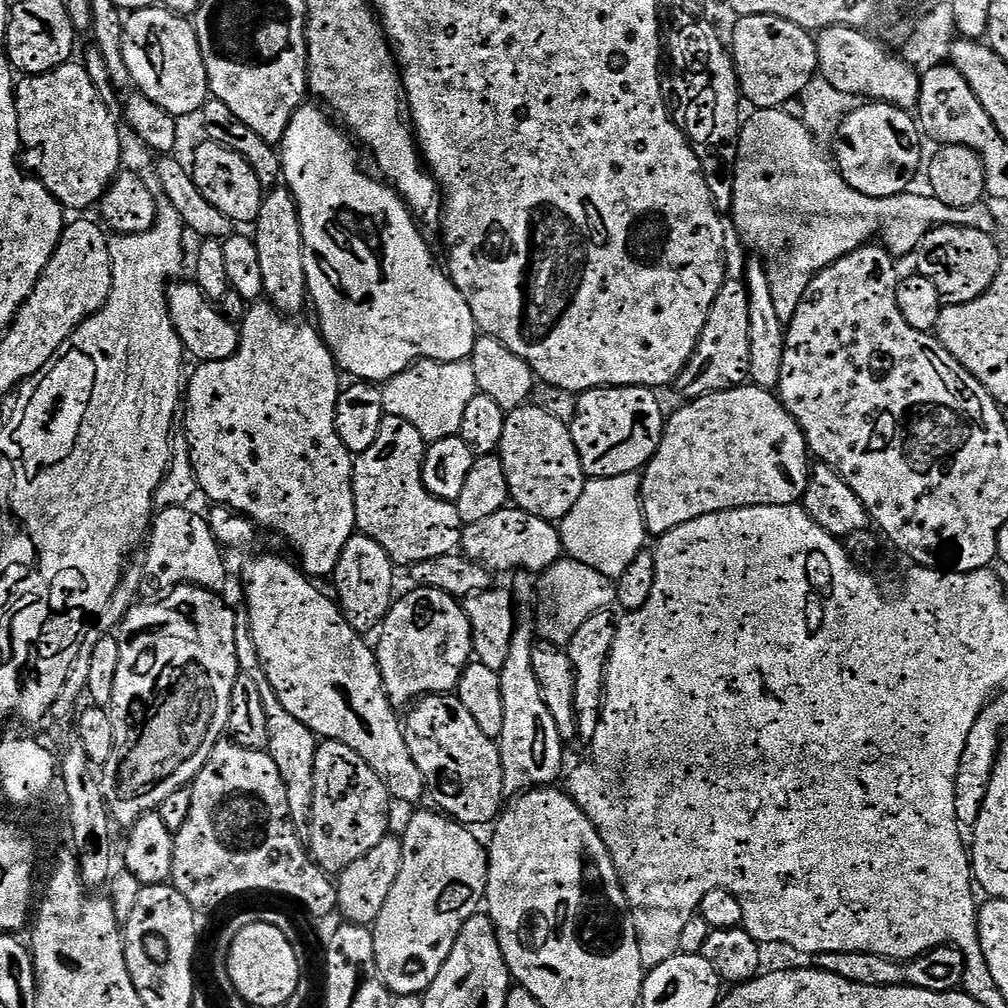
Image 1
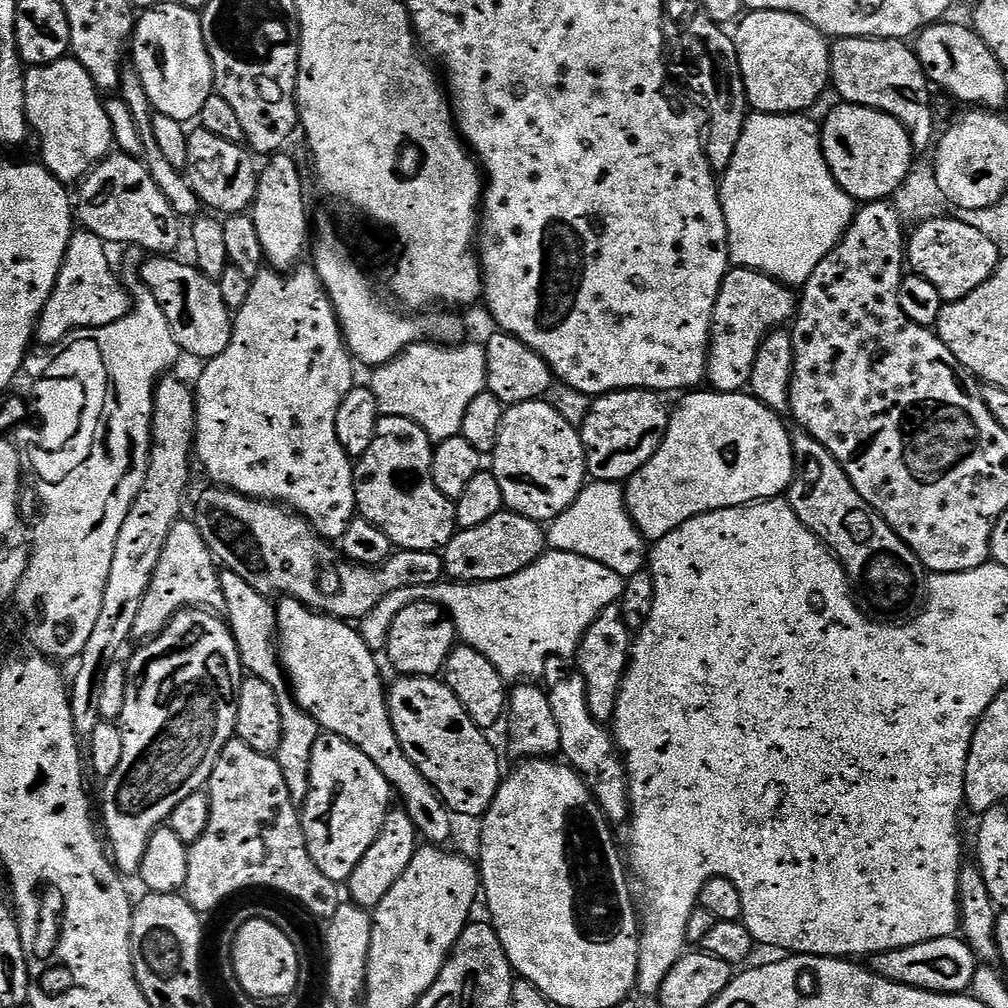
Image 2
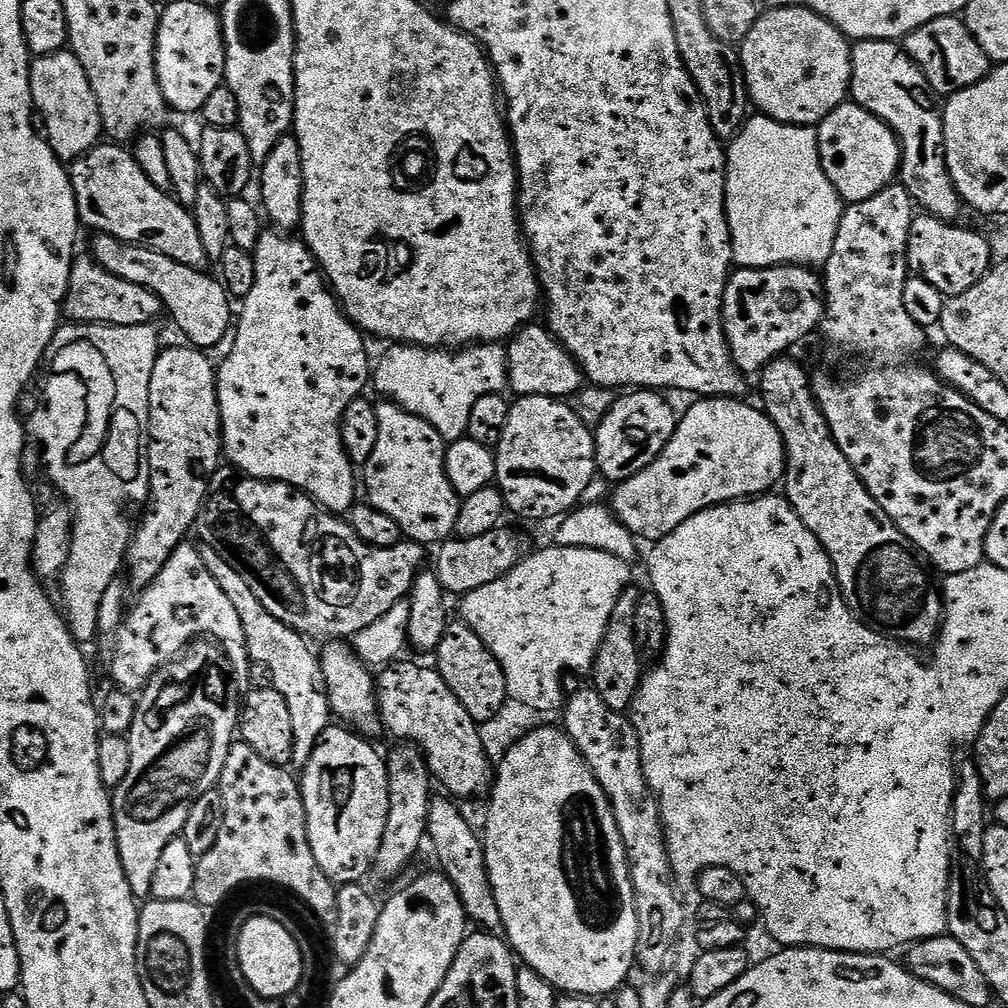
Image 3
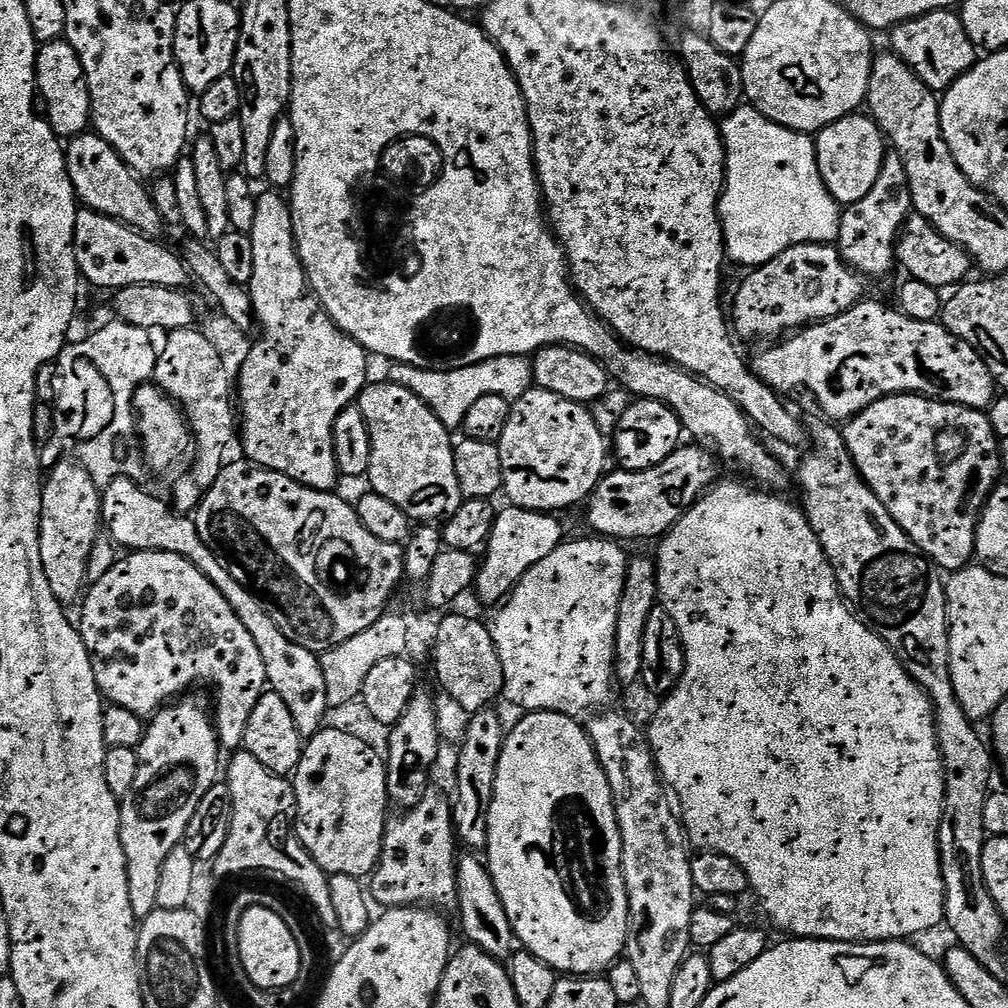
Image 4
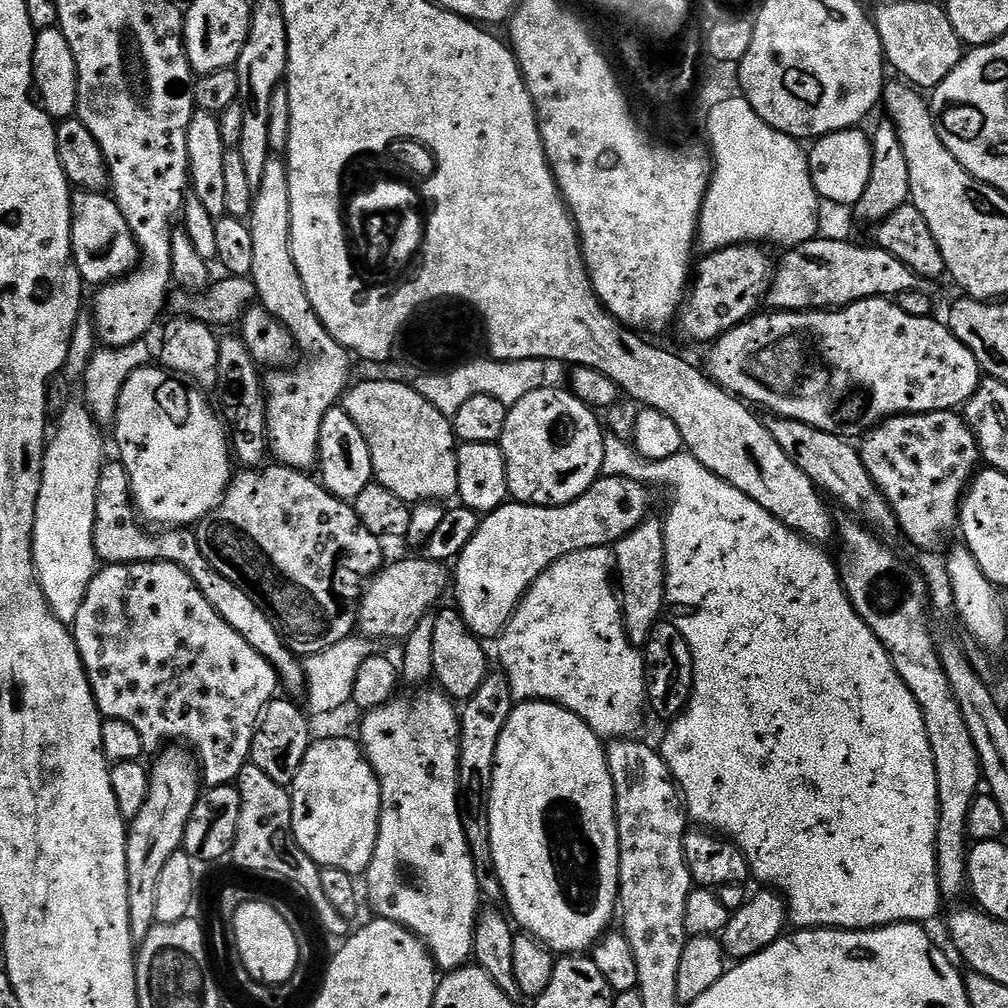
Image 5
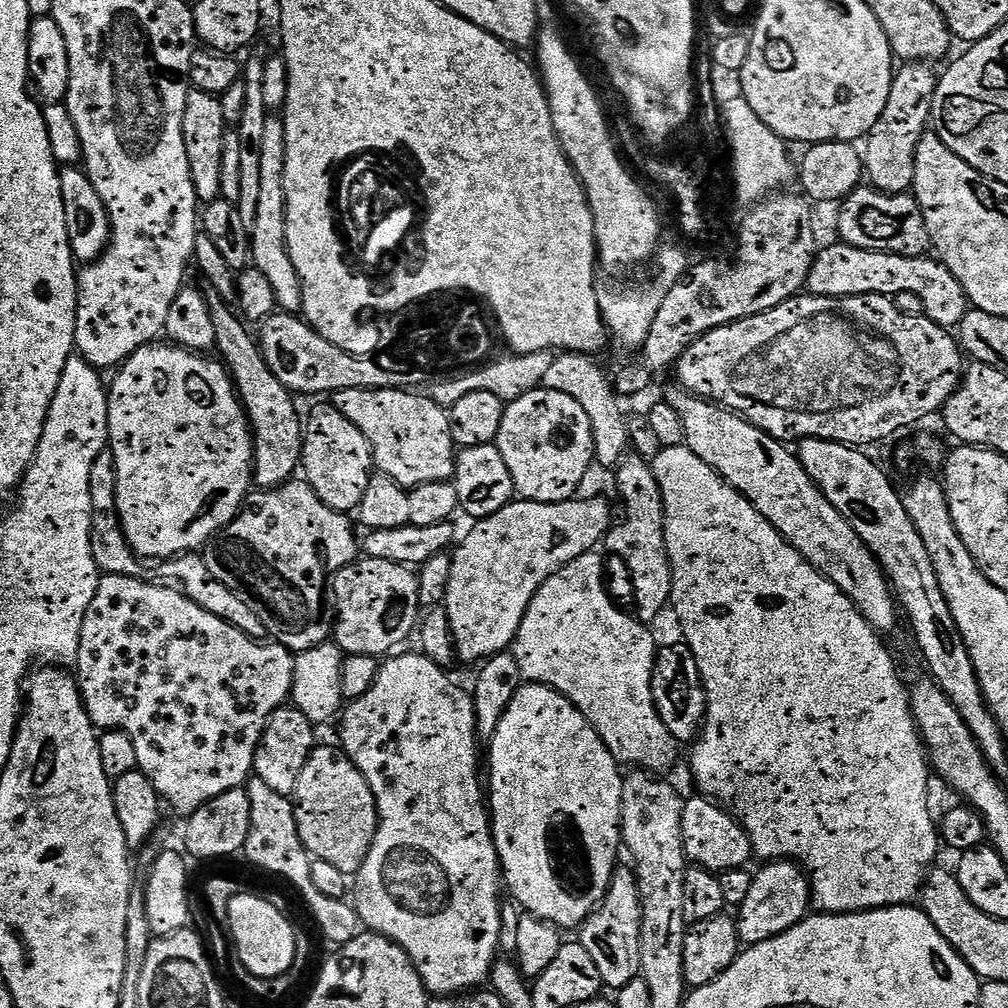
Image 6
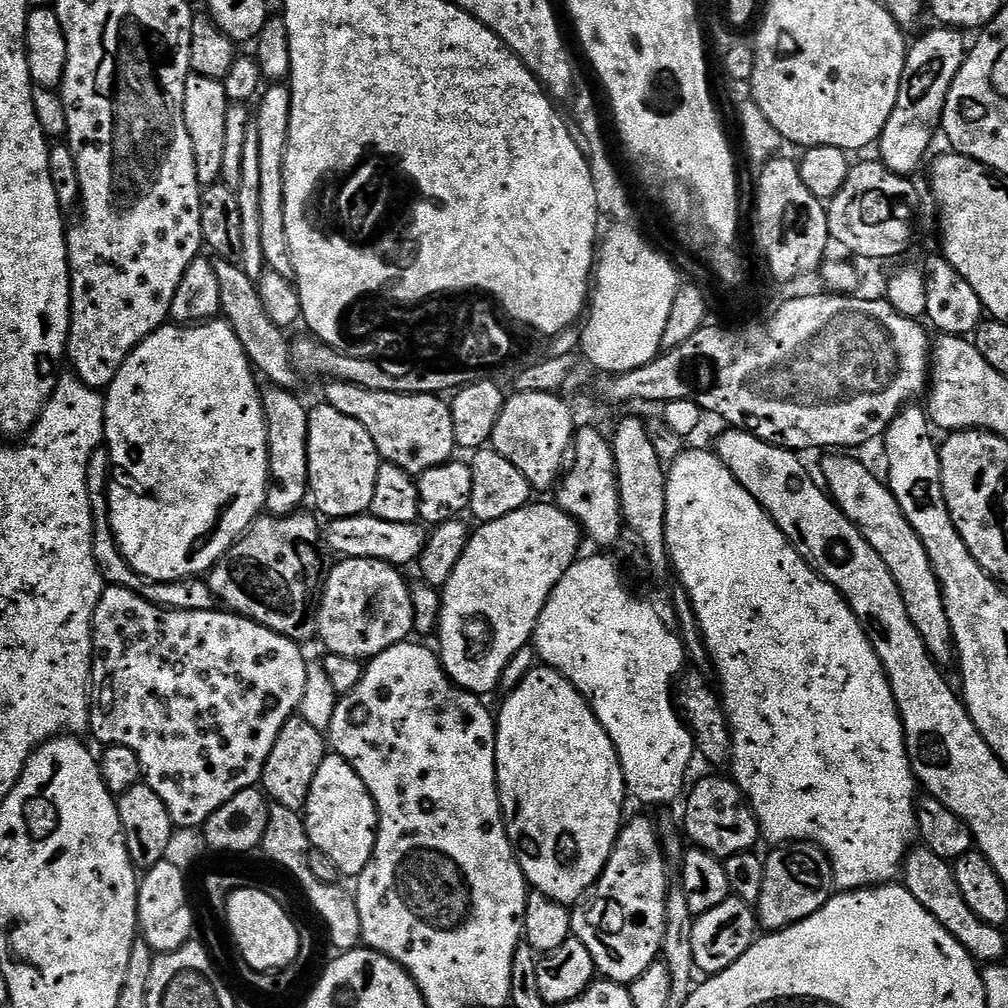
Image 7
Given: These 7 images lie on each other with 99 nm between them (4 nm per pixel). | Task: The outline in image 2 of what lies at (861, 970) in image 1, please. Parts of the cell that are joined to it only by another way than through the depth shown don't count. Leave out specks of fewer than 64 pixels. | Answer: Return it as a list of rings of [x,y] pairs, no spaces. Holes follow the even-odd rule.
[[[959,935],[934,938],[930,942],[918,942],[918,946],[906,946],[889,952],[878,952],[871,957],[874,974],[895,984],[921,988],[924,992],[964,994],[972,987],[972,979],[978,967],[976,955]]]

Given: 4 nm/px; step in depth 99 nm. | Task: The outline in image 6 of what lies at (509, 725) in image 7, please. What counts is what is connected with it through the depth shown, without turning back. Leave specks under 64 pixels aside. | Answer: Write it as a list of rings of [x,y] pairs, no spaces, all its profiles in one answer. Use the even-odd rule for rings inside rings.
[[[528,682],[521,686],[513,698],[511,704],[509,704],[508,710],[505,712],[505,716],[497,726],[496,732],[491,733],[490,740],[492,740],[492,788],[490,784],[490,819],[492,822],[492,837],[496,839],[496,853],[500,856],[500,867],[502,869],[502,880],[508,888],[511,895],[514,897],[517,904],[521,905],[523,911],[529,916],[537,916],[543,920],[548,920],[551,924],[556,925],[561,930],[567,930],[567,928],[573,928],[573,930],[579,929],[581,925],[585,923],[599,909],[600,905],[604,903],[611,887],[612,881],[618,871],[618,863],[616,864],[616,855],[622,852],[622,825],[620,819],[622,818],[622,794],[624,793],[624,776],[622,775],[621,765],[614,758],[614,754],[606,746],[606,742],[596,733],[596,728],[584,717],[584,715],[576,709],[572,703],[566,699],[565,696],[558,690],[554,690],[551,686],[546,684],[537,684],[535,682]]]

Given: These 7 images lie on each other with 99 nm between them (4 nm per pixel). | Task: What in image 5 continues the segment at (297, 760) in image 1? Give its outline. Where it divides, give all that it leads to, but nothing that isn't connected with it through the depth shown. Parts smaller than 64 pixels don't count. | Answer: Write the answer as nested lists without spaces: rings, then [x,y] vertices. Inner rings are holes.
[[[119,462],[105,463],[100,469],[98,478],[98,490],[96,491],[96,521],[94,522],[94,550],[96,551],[97,561],[105,565],[110,564],[153,564],[159,560],[165,560],[167,564],[177,564],[180,568],[185,568],[192,576],[192,581],[202,590],[202,594],[214,606],[217,614],[224,619],[262,658],[266,658],[276,671],[276,676],[280,680],[280,688],[289,697],[303,697],[307,690],[307,675],[304,672],[304,665],[301,657],[288,649],[288,643],[270,622],[270,618],[260,609],[258,602],[246,594],[230,578],[222,578],[210,562],[201,554],[198,546],[198,538],[195,531],[189,530],[184,526],[172,526],[167,530],[160,530],[155,536],[142,523],[138,515],[132,498],[132,487],[128,481],[128,471]]]

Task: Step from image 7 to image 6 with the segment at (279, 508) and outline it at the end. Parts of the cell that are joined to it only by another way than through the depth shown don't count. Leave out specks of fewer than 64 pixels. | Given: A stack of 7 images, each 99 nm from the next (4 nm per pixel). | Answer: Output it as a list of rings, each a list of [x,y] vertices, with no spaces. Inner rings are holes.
[[[211,286],[205,287],[203,293],[214,318],[215,351],[232,377],[240,403],[248,413],[254,441],[255,487],[260,490],[280,488],[297,475],[304,455],[305,425],[302,423],[302,416],[300,420],[299,410],[296,409],[297,397],[286,386],[282,386],[278,378],[274,378],[274,370],[270,370],[257,337],[248,333],[249,325],[237,315],[233,305]]]

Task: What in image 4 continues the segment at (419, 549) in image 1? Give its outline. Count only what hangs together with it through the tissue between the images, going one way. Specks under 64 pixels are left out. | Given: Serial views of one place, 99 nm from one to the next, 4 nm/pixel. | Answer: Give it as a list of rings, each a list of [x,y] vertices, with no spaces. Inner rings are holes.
[[[369,383],[358,397],[358,407],[370,434],[367,487],[394,502],[409,520],[420,524],[444,522],[464,503],[455,469],[453,433],[406,386]]]

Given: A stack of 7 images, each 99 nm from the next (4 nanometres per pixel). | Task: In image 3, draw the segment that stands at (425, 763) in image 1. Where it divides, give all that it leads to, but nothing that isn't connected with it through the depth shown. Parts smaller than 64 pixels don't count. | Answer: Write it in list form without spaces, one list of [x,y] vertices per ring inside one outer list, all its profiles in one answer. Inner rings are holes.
[[[402,661],[387,665],[376,678],[377,713],[383,729],[397,740],[420,748],[429,773],[446,786],[449,795],[460,800],[487,795],[494,783],[494,764],[480,740],[479,724],[464,709],[437,669]]]

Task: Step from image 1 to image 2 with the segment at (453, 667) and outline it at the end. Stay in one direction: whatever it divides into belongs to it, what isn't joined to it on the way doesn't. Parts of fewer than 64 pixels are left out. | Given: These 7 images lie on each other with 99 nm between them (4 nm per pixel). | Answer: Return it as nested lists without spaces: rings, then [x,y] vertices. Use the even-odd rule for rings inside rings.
[[[424,600],[406,606],[390,626],[386,647],[388,660],[397,668],[400,676],[439,677],[452,649],[458,644],[456,627],[451,616],[439,604]]]

